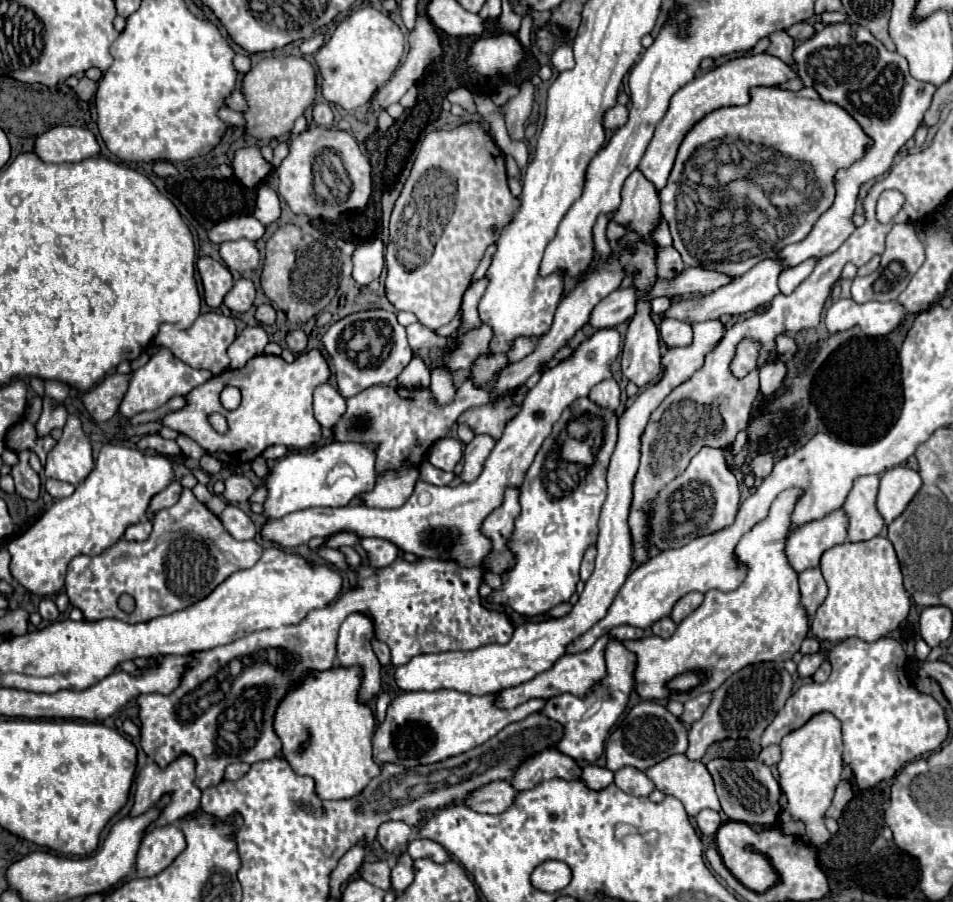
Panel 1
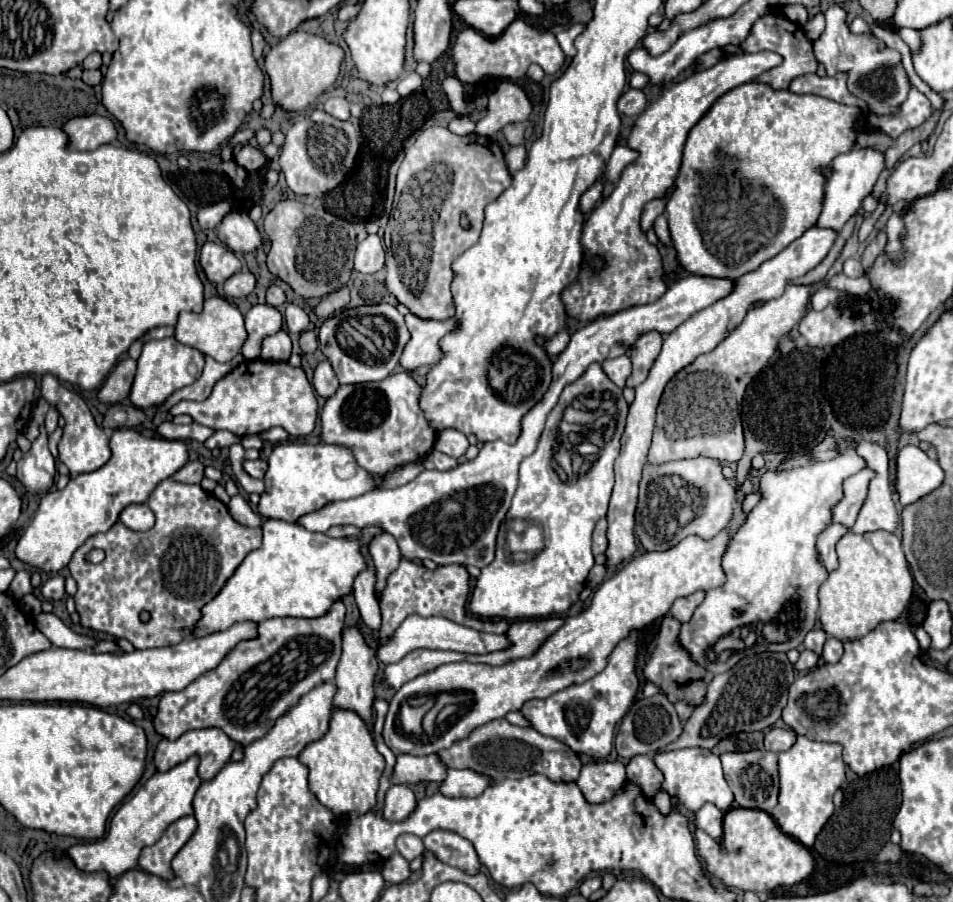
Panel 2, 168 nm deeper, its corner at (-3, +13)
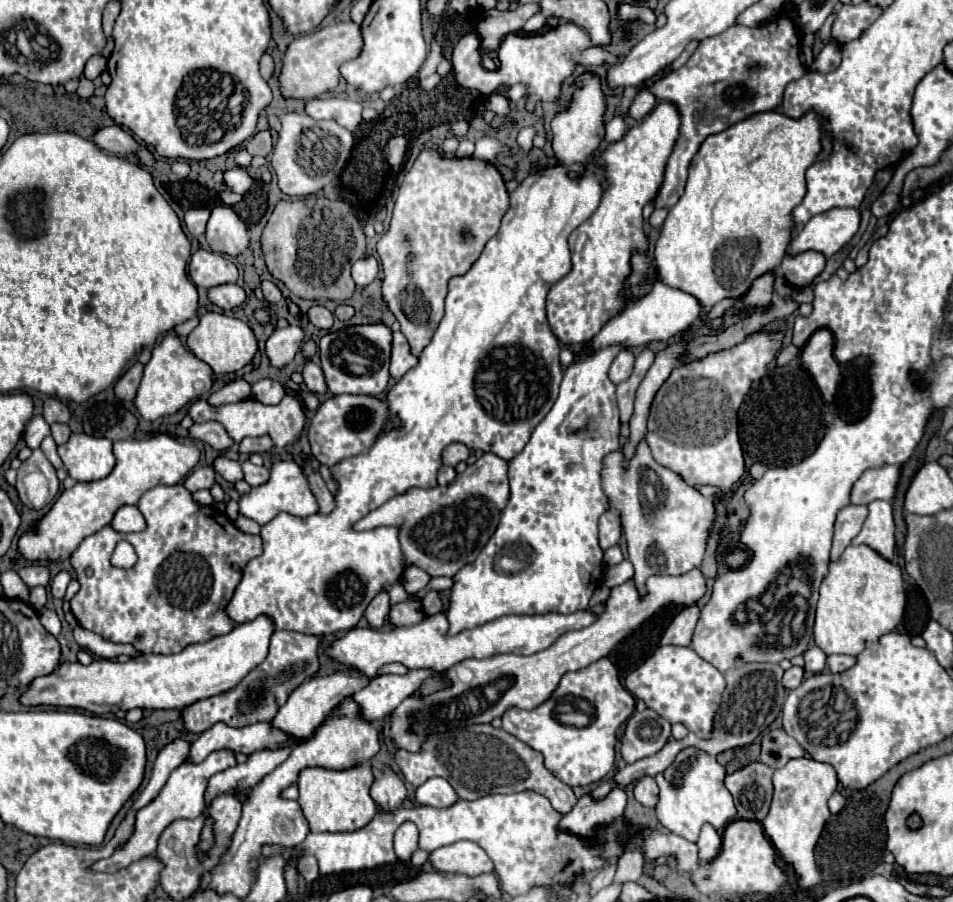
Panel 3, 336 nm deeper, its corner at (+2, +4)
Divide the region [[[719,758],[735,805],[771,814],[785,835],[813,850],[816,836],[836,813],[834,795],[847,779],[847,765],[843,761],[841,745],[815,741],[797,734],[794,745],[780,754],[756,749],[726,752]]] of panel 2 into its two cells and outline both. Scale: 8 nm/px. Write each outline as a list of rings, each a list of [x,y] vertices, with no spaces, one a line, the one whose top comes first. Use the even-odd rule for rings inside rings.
[[[797,734],[794,745],[781,751],[778,758],[780,793],[771,816],[785,835],[813,850],[816,836],[836,813],[834,795],[847,779],[843,748],[838,743],[815,741]]]
[[[756,749],[745,752],[726,752],[719,758],[726,782],[734,795],[735,805],[772,814],[778,804],[780,793],[778,754]]]

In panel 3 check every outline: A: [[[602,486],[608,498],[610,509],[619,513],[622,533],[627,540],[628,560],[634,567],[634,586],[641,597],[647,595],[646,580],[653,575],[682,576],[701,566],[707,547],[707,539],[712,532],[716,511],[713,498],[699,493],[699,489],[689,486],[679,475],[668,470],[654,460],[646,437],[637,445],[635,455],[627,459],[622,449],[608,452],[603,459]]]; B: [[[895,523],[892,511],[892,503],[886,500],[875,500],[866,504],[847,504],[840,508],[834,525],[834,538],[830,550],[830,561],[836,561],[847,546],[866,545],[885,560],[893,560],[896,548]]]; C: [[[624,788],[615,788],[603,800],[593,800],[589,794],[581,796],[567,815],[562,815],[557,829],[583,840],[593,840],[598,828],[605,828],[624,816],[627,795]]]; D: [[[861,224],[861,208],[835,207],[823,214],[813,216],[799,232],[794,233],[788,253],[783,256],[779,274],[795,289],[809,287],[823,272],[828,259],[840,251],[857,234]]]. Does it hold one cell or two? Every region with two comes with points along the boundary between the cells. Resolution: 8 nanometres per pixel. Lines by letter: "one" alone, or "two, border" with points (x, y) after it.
A: one
B: two, border (868, 505), (866, 517), (860, 530), (851, 539), (852, 542)
C: one
D: two, border (788, 253), (793, 254), (813, 248), (820, 251), (827, 259)

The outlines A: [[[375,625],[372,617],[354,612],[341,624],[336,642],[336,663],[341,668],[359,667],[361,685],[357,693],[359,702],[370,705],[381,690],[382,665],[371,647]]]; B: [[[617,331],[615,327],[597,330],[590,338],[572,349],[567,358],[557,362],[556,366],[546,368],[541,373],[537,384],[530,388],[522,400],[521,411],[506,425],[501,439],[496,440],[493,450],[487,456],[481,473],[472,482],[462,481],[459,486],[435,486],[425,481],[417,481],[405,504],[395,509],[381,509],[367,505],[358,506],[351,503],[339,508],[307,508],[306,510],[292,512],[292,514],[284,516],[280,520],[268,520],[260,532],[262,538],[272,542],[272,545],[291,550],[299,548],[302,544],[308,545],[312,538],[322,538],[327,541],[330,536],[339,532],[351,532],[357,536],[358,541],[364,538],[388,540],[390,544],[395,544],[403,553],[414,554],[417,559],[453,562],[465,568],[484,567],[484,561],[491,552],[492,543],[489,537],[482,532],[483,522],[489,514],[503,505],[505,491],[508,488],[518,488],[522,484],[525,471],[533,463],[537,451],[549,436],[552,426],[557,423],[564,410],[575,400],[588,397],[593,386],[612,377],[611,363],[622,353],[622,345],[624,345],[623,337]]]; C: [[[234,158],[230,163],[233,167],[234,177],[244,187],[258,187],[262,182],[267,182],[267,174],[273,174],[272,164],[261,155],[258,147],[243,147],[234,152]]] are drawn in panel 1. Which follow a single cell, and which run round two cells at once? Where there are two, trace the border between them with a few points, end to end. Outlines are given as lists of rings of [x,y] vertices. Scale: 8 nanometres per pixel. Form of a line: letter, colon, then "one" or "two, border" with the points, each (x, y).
A: one
B: one
C: one

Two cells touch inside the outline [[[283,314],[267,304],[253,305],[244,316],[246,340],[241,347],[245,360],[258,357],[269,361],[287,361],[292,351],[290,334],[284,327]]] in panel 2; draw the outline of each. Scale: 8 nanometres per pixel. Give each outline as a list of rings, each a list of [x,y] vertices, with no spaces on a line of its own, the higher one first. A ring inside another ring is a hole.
[[[267,304],[253,305],[244,316],[246,340],[241,347],[245,360],[261,357],[262,341],[284,327],[283,314]]]
[[[286,329],[280,330],[278,333],[264,338],[262,341],[261,358],[269,361],[287,361],[292,348],[290,334]]]

